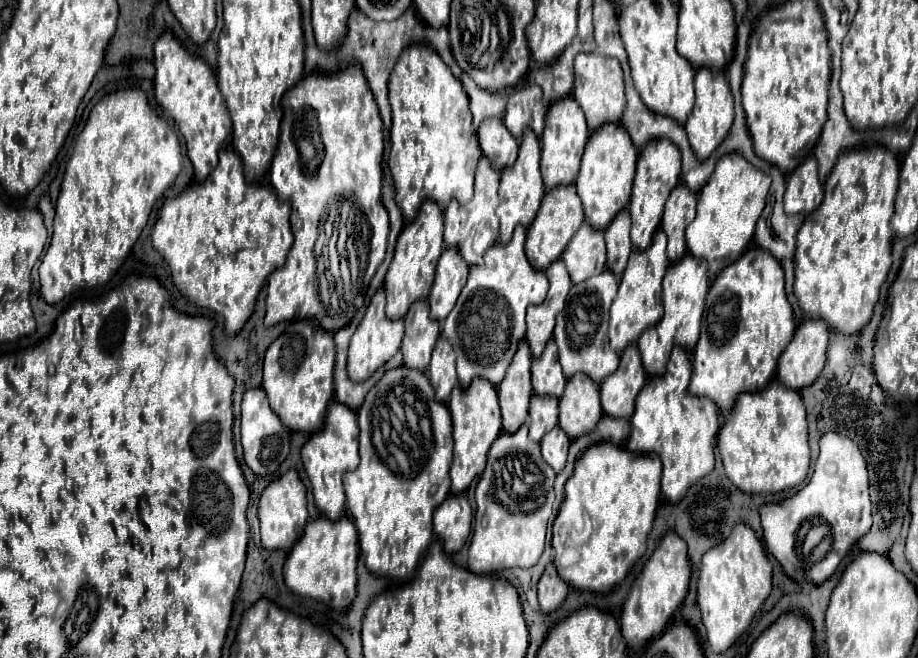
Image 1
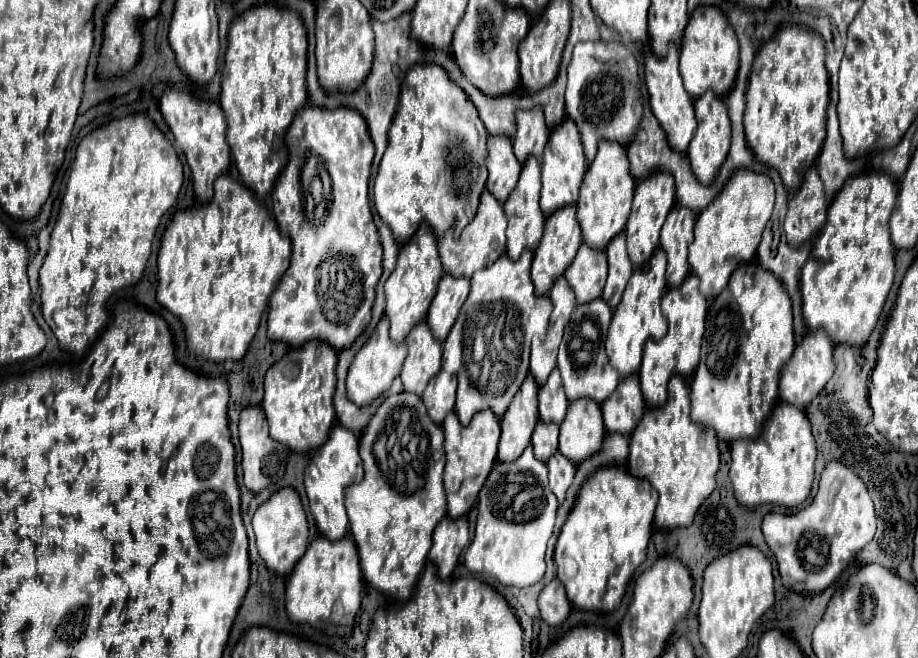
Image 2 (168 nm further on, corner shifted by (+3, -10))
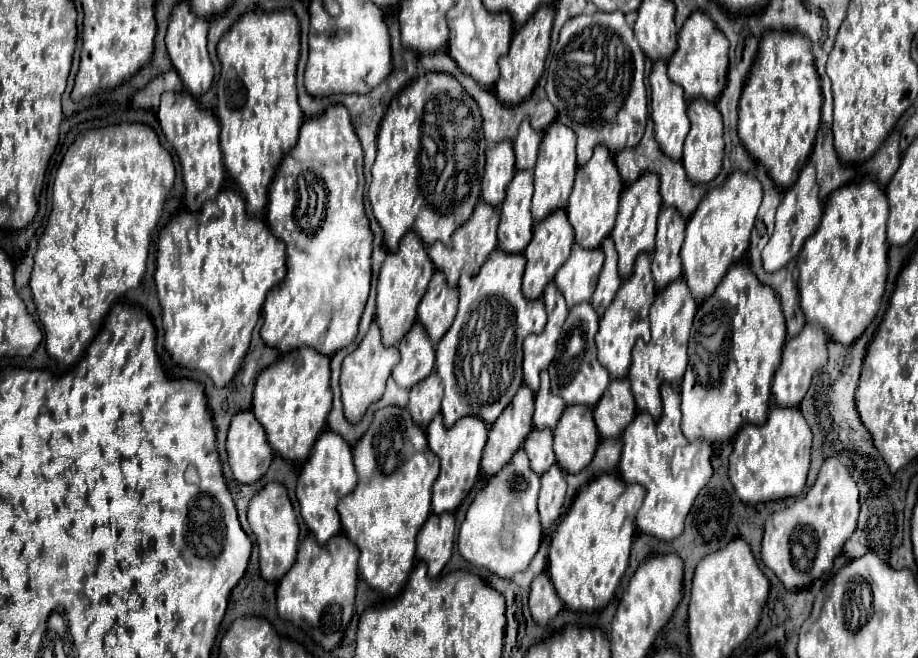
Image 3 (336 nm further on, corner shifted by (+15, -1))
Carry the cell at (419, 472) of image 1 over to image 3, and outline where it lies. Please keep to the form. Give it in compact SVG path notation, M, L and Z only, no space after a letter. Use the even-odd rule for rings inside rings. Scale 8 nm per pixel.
M396 406L382 408L376 412L368 432L354 448L354 466L358 472L358 486L352 494L344 496L338 504L338 514L342 522L344 534L360 548L360 574L370 584L370 588L380 590L388 596L394 596L404 588L412 566L414 566L414 552L416 552L416 534L424 526L424 520L430 516L430 496L432 484L438 476L440 462L428 448L426 434L420 426L414 424L412 416Z

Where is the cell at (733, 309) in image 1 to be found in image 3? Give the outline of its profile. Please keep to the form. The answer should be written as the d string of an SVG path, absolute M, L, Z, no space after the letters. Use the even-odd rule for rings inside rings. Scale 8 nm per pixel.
M734 264L716 292L706 298L692 324L688 368L682 380L682 432L688 440L730 442L746 424L764 424L770 408L770 382L786 342L786 322L774 290L762 284L748 264Z

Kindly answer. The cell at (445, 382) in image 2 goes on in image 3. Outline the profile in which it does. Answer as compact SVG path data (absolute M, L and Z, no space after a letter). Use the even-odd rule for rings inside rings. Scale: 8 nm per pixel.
M432 372L426 380L422 380L410 390L408 412L418 426L426 428L430 420L440 412L442 394L444 394L444 384L436 372Z

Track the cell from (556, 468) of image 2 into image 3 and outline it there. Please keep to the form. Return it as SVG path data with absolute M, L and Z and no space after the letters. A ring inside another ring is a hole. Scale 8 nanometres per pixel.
M554 464L544 476L540 476L540 480L542 488L538 498L538 512L540 512L542 536L548 536L564 514L562 506L566 496L566 472Z

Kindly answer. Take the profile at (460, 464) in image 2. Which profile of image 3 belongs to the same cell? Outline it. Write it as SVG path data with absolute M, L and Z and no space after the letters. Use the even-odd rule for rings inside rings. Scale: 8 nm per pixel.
M436 416L436 420L432 420L432 424L426 428L426 436L432 452L440 458L440 474L432 486L432 512L454 512L478 480L478 462L488 438L488 428L480 418L468 416L460 418L452 428L446 430L442 416Z

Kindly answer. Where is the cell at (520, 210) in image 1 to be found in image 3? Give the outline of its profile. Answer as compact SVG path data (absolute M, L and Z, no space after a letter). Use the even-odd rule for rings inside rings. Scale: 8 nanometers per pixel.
M516 172L512 184L508 186L506 200L500 208L500 228L498 228L498 248L512 254L522 254L532 238L534 220L530 216L532 202L532 172Z

